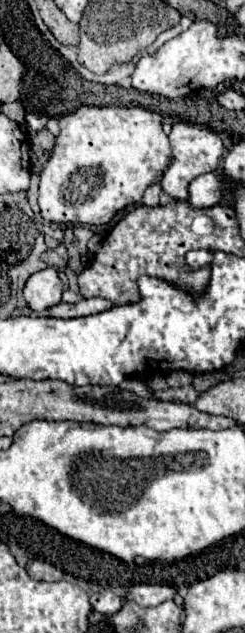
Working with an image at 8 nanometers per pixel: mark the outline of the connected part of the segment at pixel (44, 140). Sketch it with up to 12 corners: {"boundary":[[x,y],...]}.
{"boundary":[[47,128],[31,136],[31,164],[41,172],[55,136]]}

